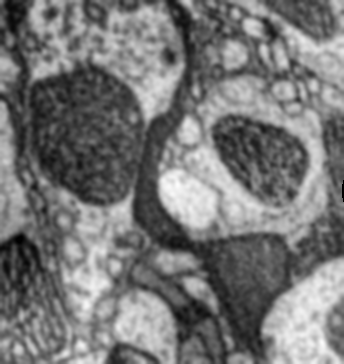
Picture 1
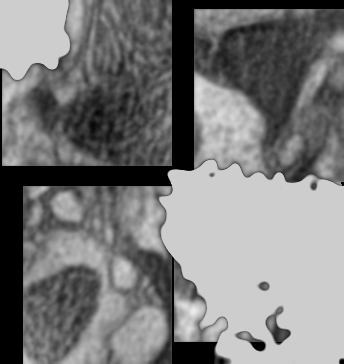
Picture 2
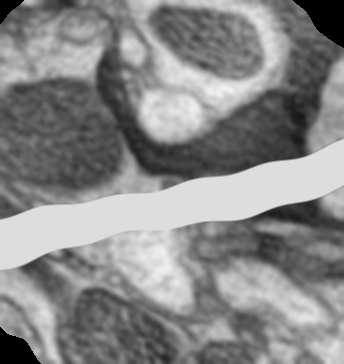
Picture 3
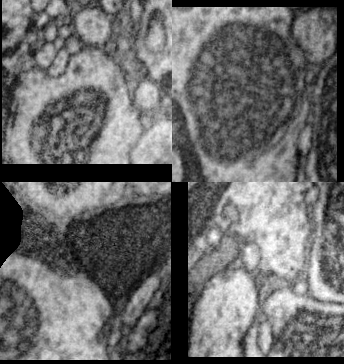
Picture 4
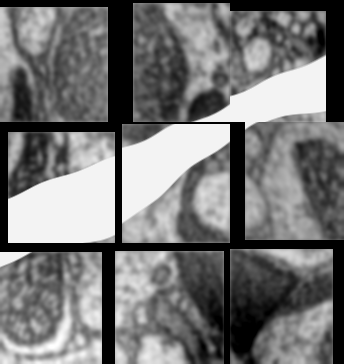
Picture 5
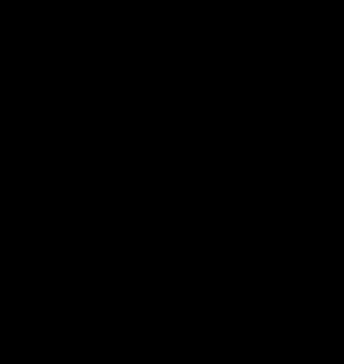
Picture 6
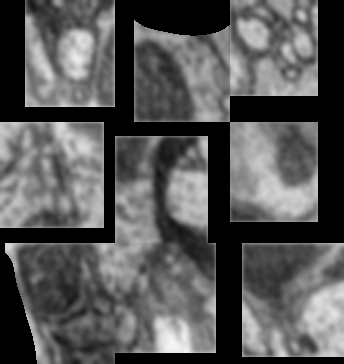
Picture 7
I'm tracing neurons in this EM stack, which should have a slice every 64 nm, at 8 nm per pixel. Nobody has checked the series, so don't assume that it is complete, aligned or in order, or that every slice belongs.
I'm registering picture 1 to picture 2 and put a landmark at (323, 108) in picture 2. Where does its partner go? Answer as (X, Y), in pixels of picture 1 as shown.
(197, 327)

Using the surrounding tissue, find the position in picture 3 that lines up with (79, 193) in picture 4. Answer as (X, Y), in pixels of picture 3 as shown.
(244, 83)

